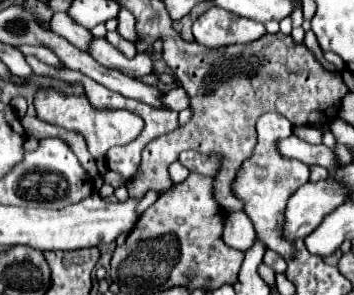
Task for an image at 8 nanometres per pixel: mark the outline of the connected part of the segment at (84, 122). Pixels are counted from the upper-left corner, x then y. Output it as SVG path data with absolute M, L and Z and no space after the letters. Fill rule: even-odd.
M41 88L37 90L35 94L35 110L37 110L37 116L43 120L43 122L49 122L49 124L55 124L55 126L63 126L67 130L75 130L75 132L81 132L87 140L87 146L89 146L89 152L95 160L103 160L105 158L105 152L113 146L123 146L131 140L135 140L139 134L141 134L141 128L143 128L143 120L129 112L129 110L97 110L89 104L87 96L75 96L75 94L63 94L55 88Z

